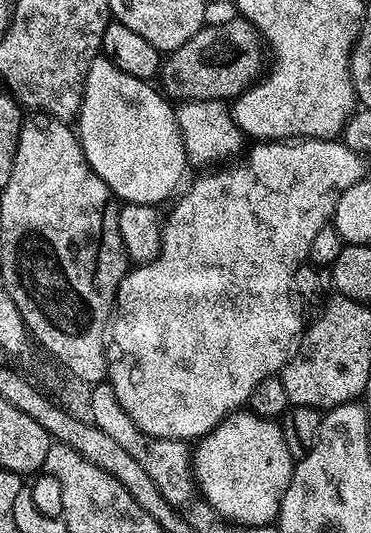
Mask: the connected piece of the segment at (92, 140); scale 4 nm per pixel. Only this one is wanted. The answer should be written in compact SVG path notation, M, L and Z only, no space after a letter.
M100 55L93 59L83 88L77 132L89 167L97 171L99 178L111 188L120 202L132 201L138 205L158 206L159 201L165 200L171 192L174 194L184 184L183 172L189 168L189 162L175 118L176 112L176 106L151 81L125 75L125 71L113 67L113 63L109 63L105 56Z

